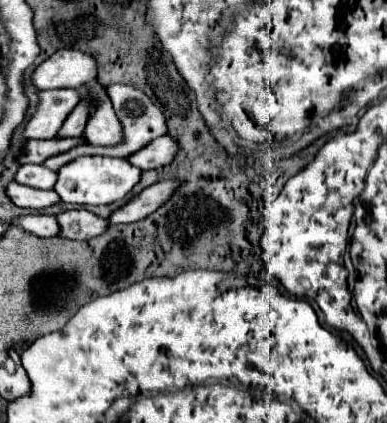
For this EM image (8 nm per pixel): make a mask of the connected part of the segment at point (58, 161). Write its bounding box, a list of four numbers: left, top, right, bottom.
[43,85,167,171]

